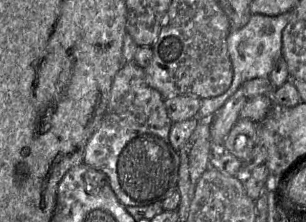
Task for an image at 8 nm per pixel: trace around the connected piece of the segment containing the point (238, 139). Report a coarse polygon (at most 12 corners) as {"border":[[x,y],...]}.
{"border":[[239,118],[223,148],[241,161],[257,145],[256,124]]}

